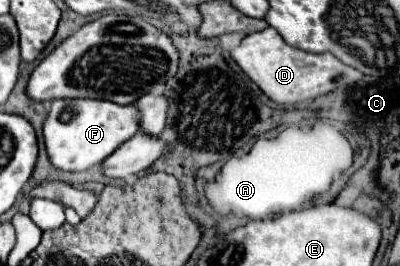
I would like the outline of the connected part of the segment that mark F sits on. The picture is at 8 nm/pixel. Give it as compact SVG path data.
M56 99L44 121L44 145L52 167L60 171L86 171L106 159L138 131L134 105L116 105L100 99Z

